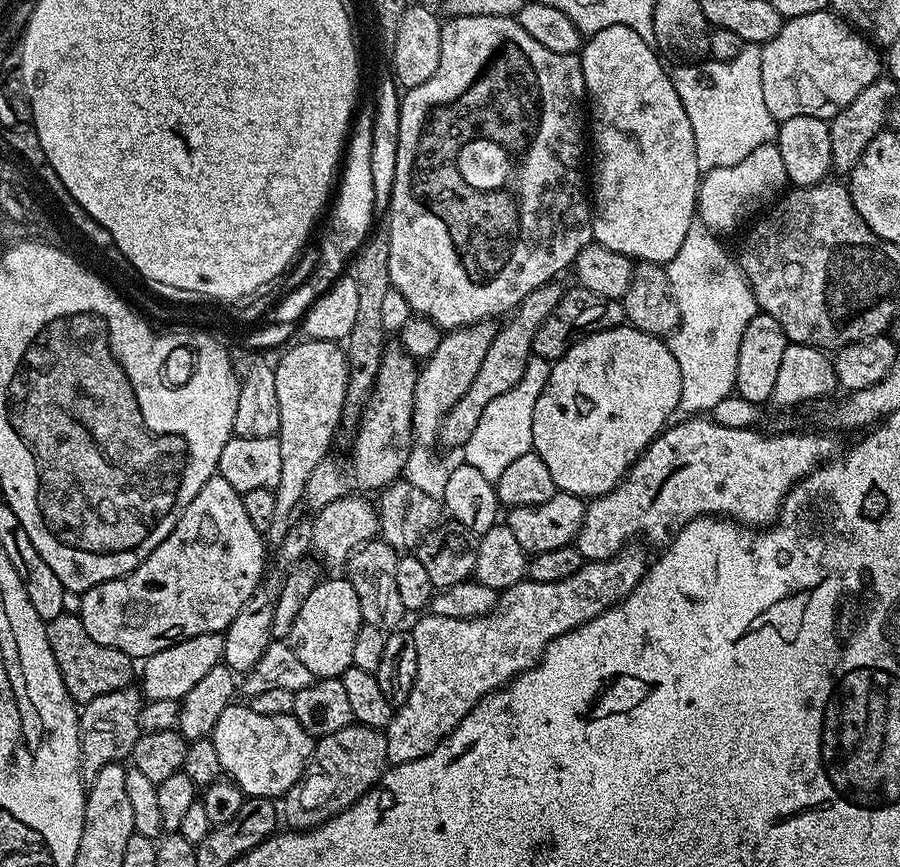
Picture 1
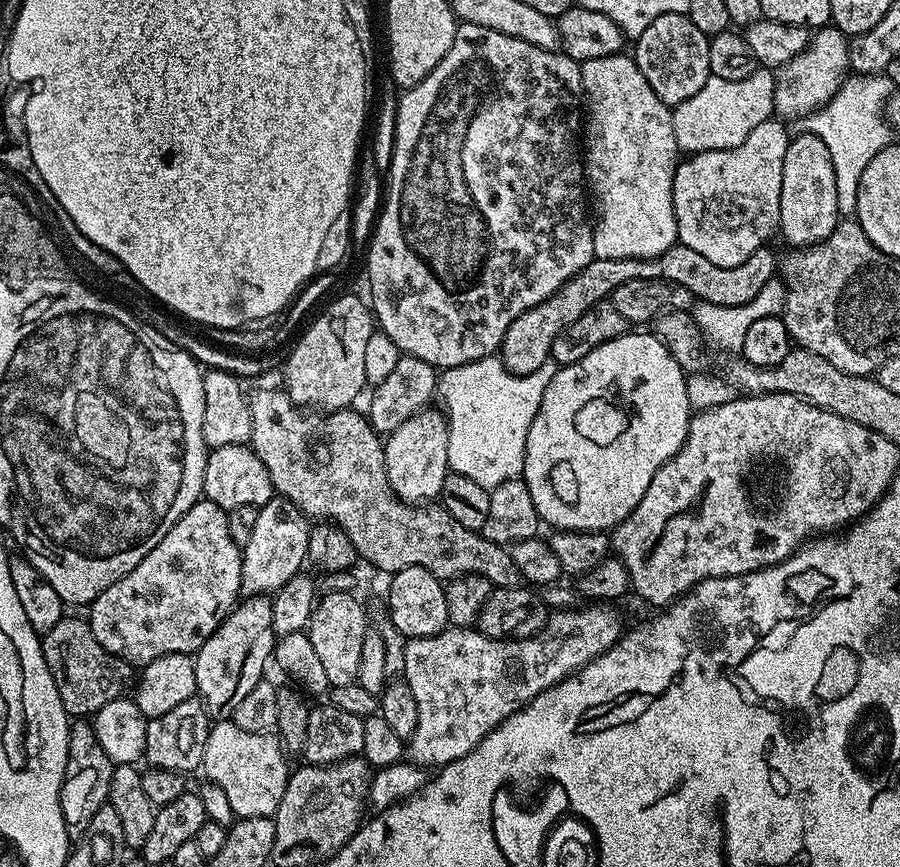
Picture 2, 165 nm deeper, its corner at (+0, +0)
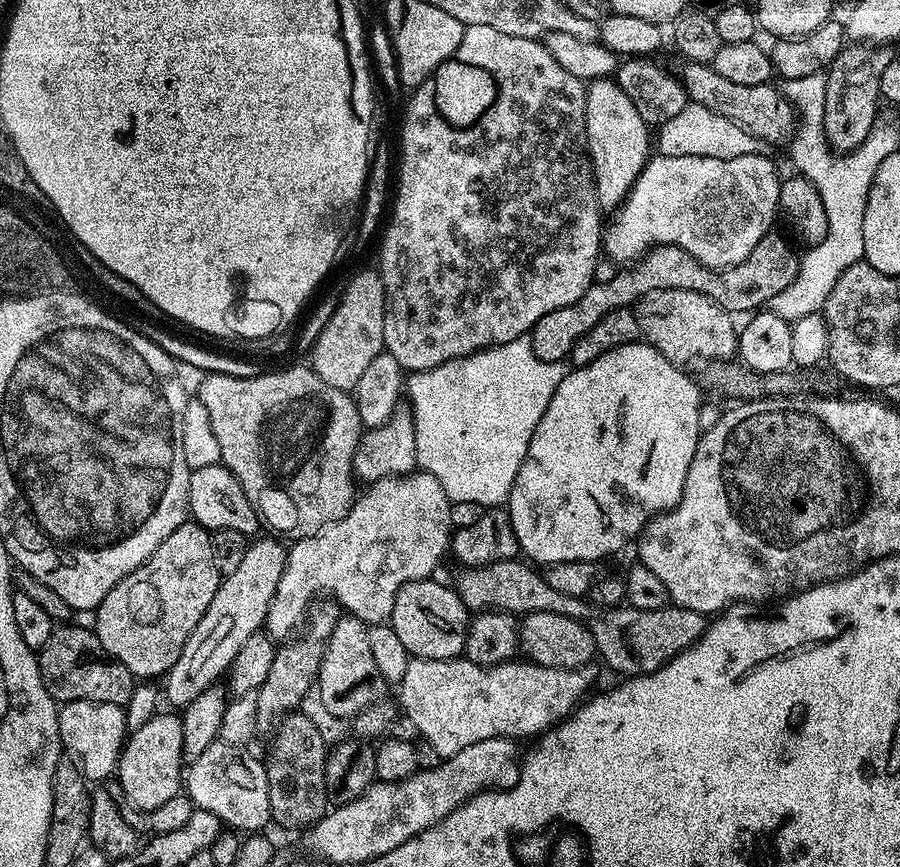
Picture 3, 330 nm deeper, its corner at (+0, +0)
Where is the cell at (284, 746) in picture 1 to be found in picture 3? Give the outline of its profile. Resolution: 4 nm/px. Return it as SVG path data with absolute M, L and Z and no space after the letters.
M215 742L202 751L196 761L190 764L186 772L186 794L192 799L196 808L206 810L218 817L221 825L244 834L256 834L270 824L270 790L268 789L268 769L265 761L248 753L247 747L239 744Z

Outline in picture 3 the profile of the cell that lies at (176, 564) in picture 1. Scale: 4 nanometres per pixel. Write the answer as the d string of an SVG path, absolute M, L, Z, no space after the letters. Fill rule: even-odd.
M185 522L178 530L174 530L174 534L162 542L159 555L151 556L140 571L133 572L127 582L119 585L118 591L106 594L104 601L95 608L94 631L98 642L122 666L126 666L126 670L130 670L133 678L160 678L172 669L174 662L178 662L178 654L182 654L186 638L190 638L194 626L198 626L202 614L206 614L222 579L220 571L214 566L211 535L208 529L195 522ZM175 548L192 549L188 557L184 557L182 553L175 552ZM159 555L165 556L172 563L165 572L160 565Z

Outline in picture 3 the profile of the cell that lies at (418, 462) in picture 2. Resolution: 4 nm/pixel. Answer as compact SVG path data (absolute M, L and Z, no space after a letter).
M413 470L407 476L387 476L371 481L365 488L368 489L353 499L352 508L345 516L340 516L338 522L322 526L318 534L297 540L287 549L278 590L274 590L263 625L273 641L287 641L303 625L309 604L320 597L331 597L347 615L357 616L369 626L385 623L394 610L398 590L406 586L406 582L429 579L444 552L446 556L454 531L450 518L453 503L434 474Z

